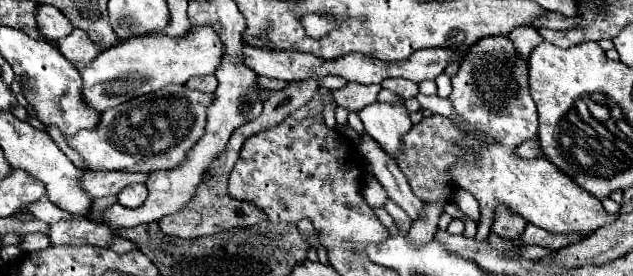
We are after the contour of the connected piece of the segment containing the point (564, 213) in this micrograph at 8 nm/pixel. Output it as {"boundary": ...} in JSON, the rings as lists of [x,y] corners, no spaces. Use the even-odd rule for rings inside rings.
{"boundary":[[[486,36],[464,48],[462,54],[460,70],[452,76],[450,102],[456,116],[464,120],[468,128],[456,122],[462,132],[458,146],[464,154],[460,154],[458,162],[448,168],[448,174],[454,184],[468,190],[480,202],[480,224],[475,238],[488,238],[498,206],[506,206],[526,222],[554,234],[590,234],[600,226],[614,222],[616,216],[608,214],[598,198],[582,190],[576,182],[570,182],[570,178],[566,178],[566,174],[562,174],[550,160],[526,160],[516,156],[516,148],[524,140],[536,136],[538,112],[530,98],[528,60],[516,54],[514,42],[510,42],[508,36]]]}

